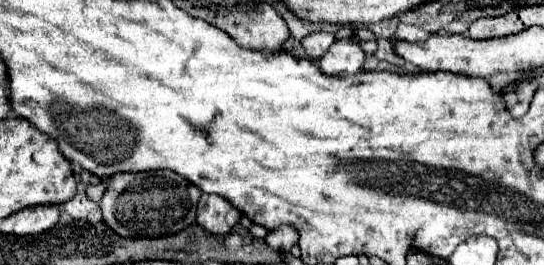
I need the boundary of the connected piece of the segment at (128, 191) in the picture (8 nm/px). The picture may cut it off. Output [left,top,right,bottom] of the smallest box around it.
[101,171,201,237]

